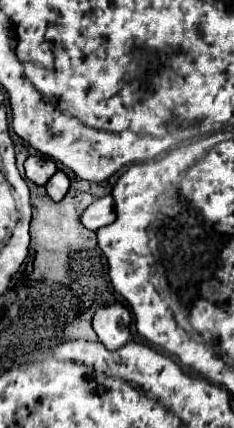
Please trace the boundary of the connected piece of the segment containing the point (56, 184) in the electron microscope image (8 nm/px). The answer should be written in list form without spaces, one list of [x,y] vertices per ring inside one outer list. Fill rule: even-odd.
[[[57,171],[57,173],[47,181],[45,189],[47,189],[47,193],[49,193],[49,197],[51,197],[53,201],[61,201],[61,199],[65,197],[65,193],[69,191],[69,179],[67,179],[67,175],[65,175],[63,171]]]

